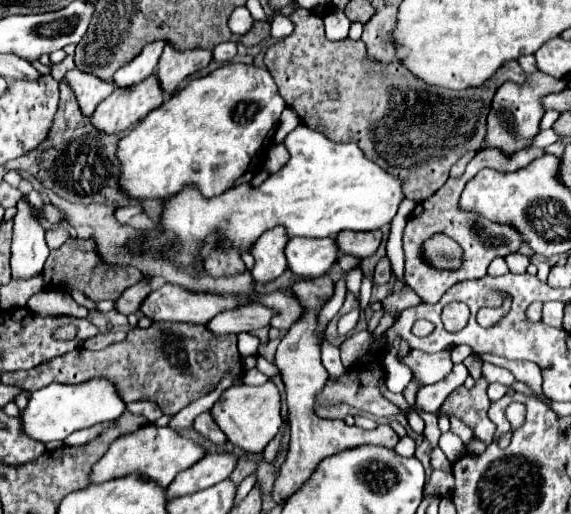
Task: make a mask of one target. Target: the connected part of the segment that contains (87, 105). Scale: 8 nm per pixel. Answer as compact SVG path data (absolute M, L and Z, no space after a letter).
M78 68L70 70L64 78L66 78L66 82L70 84L70 88L76 96L78 106L82 106L82 116L86 116L86 118L92 116L98 102L102 102L102 98L108 98L114 90L112 82L98 80L96 76L80 72Z

